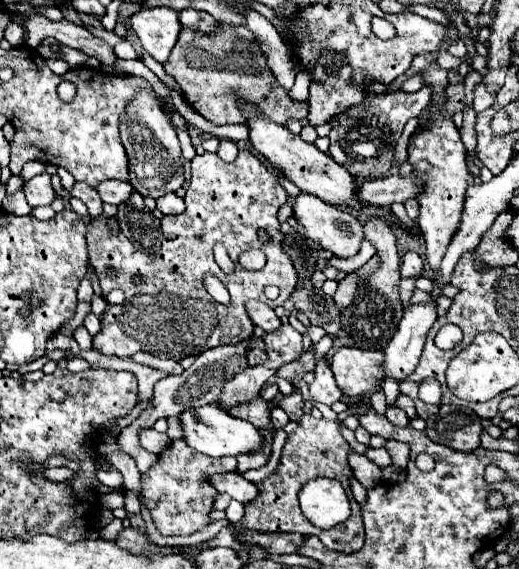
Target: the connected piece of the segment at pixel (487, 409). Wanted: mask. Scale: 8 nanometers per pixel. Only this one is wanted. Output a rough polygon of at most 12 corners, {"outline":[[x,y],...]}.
{"outline":[[500,395],[484,403],[470,403],[478,417],[498,415]]}

